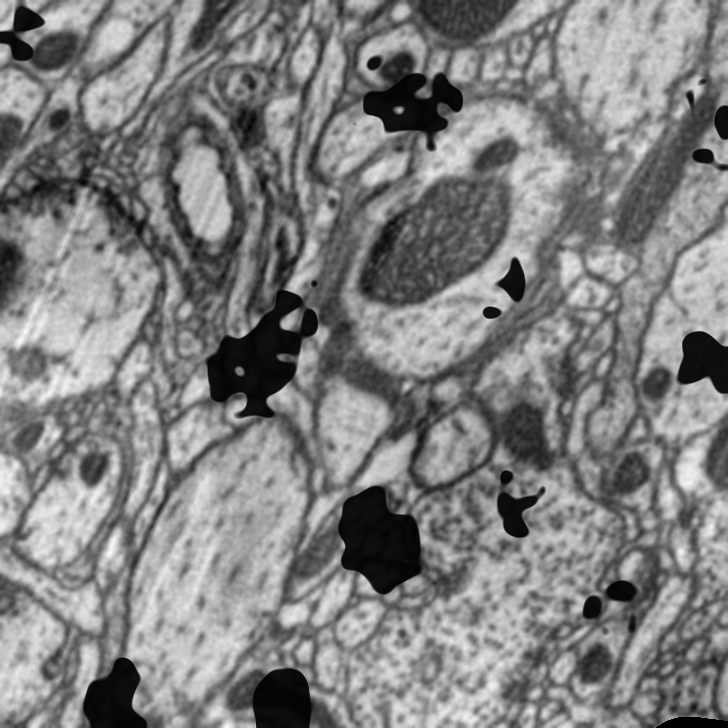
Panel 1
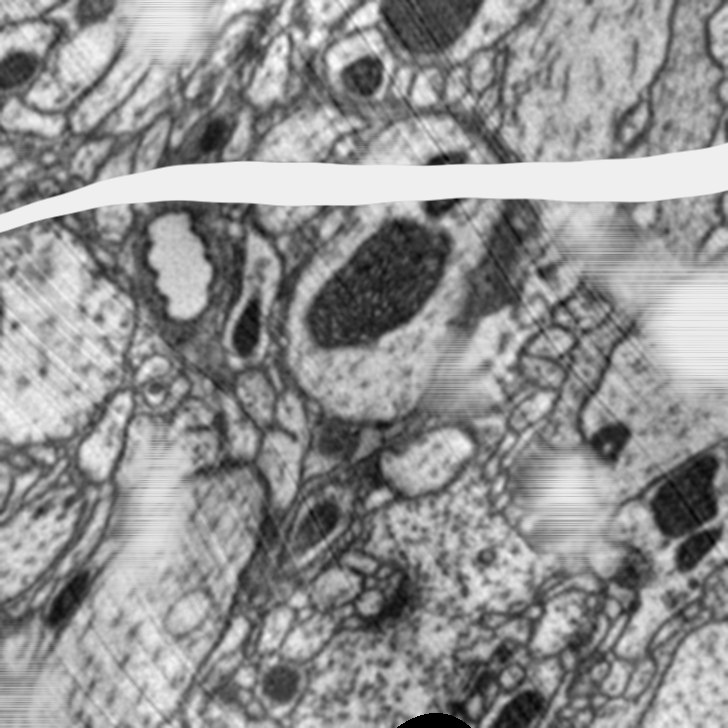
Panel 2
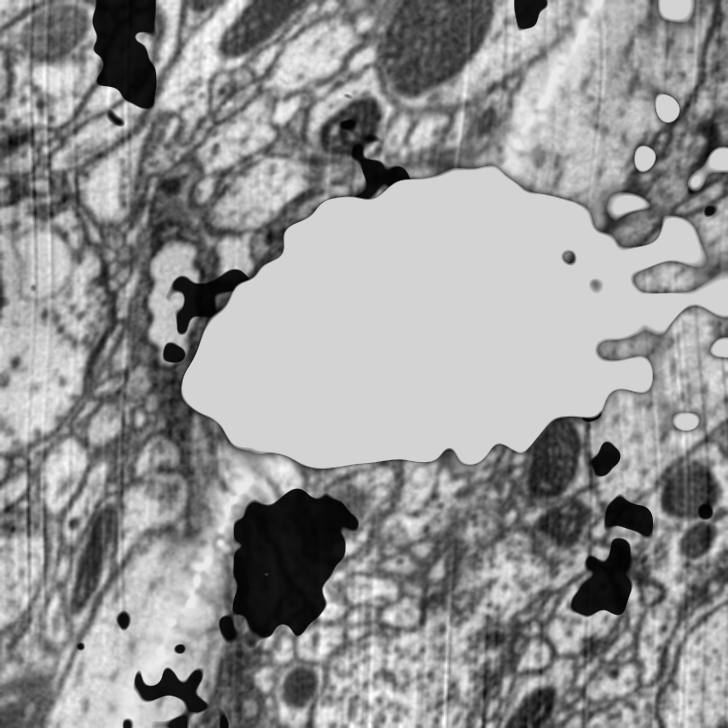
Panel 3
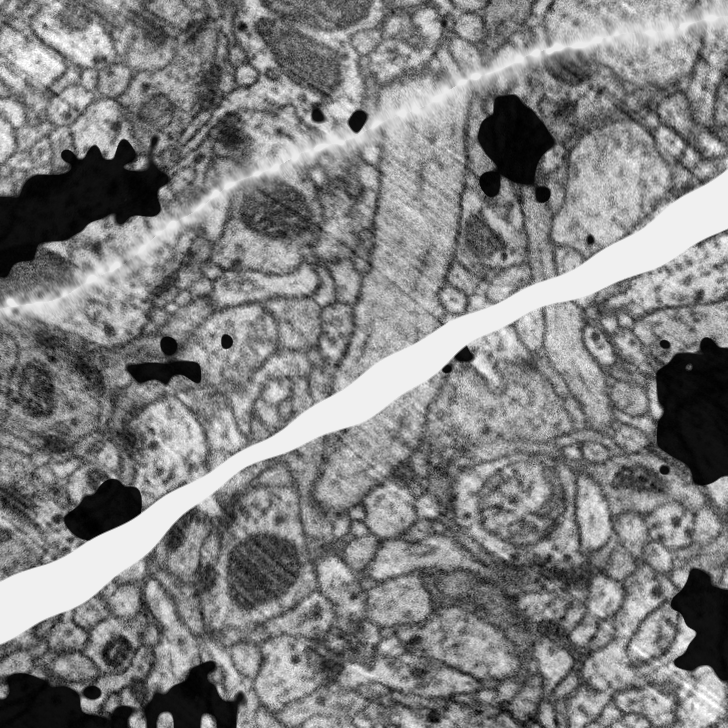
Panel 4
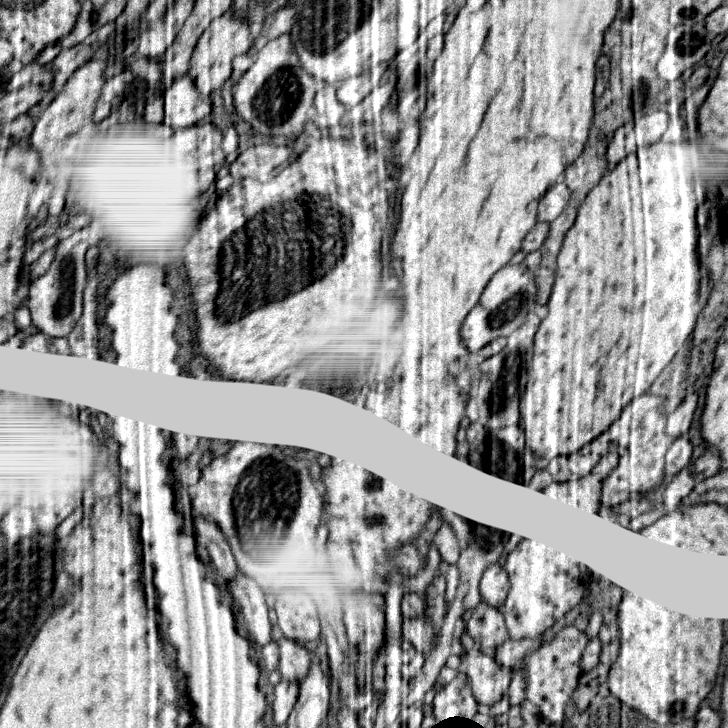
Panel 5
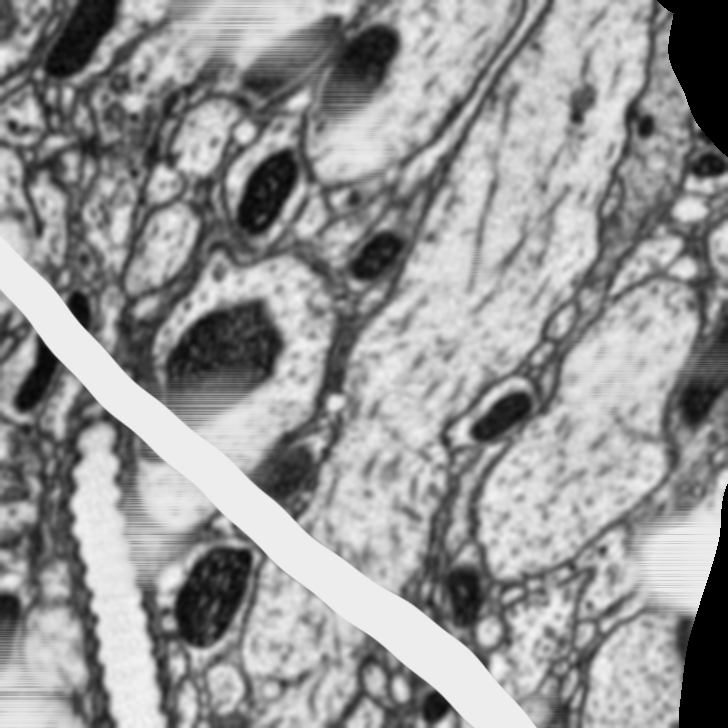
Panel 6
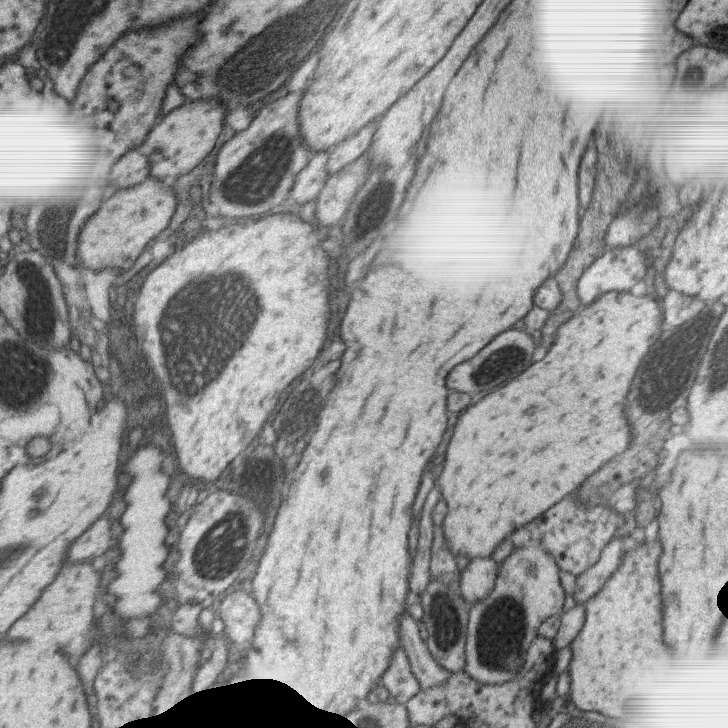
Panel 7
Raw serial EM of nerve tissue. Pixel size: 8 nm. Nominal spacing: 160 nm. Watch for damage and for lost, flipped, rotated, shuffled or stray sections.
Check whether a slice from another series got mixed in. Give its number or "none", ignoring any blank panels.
4

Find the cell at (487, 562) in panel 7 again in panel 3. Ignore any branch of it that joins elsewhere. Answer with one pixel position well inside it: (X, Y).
(537, 654)

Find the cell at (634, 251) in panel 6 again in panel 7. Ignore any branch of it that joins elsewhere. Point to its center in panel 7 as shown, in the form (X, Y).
(617, 271)

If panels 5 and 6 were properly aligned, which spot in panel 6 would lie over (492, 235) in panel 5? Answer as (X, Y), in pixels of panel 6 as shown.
(489, 354)

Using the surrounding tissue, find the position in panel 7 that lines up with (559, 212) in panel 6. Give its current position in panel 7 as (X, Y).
(549, 155)

